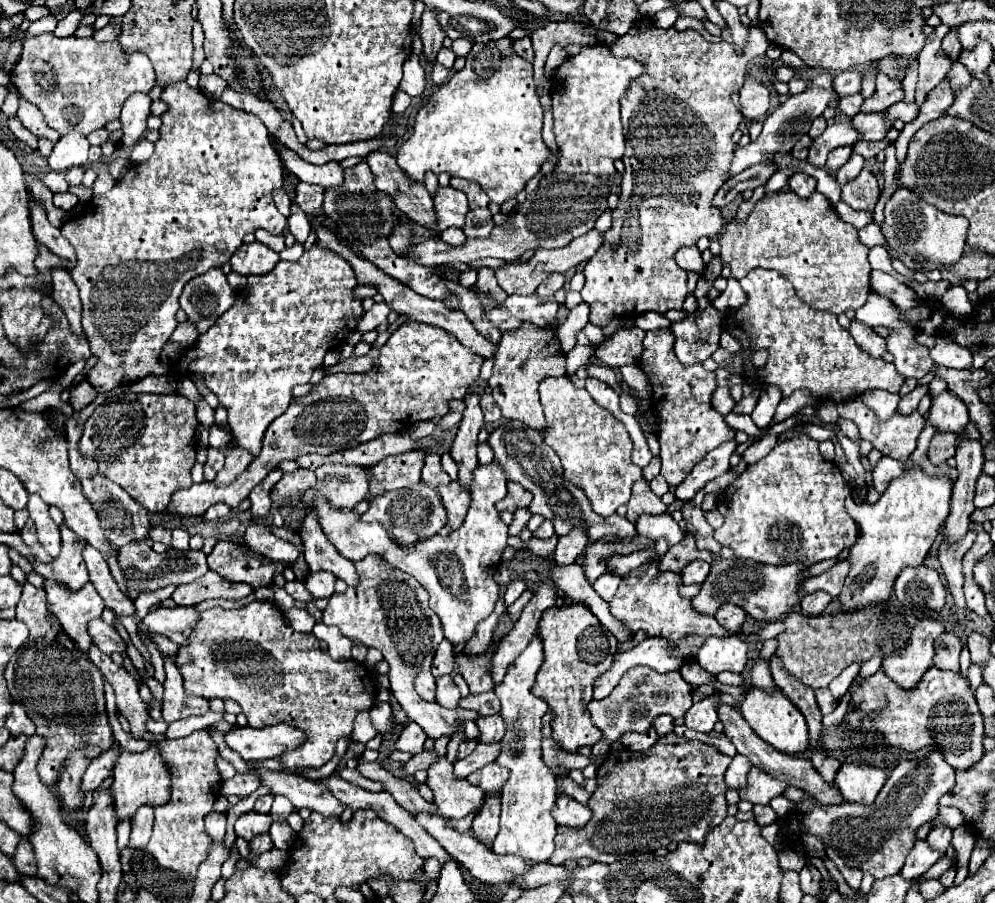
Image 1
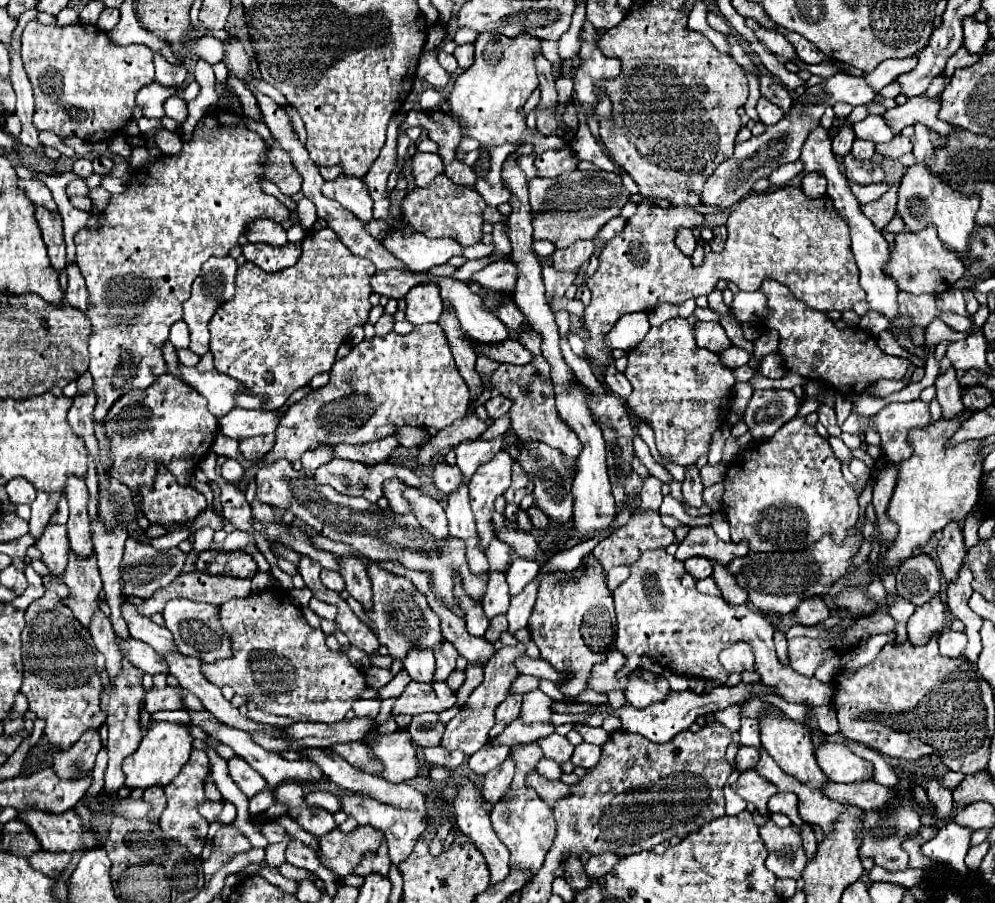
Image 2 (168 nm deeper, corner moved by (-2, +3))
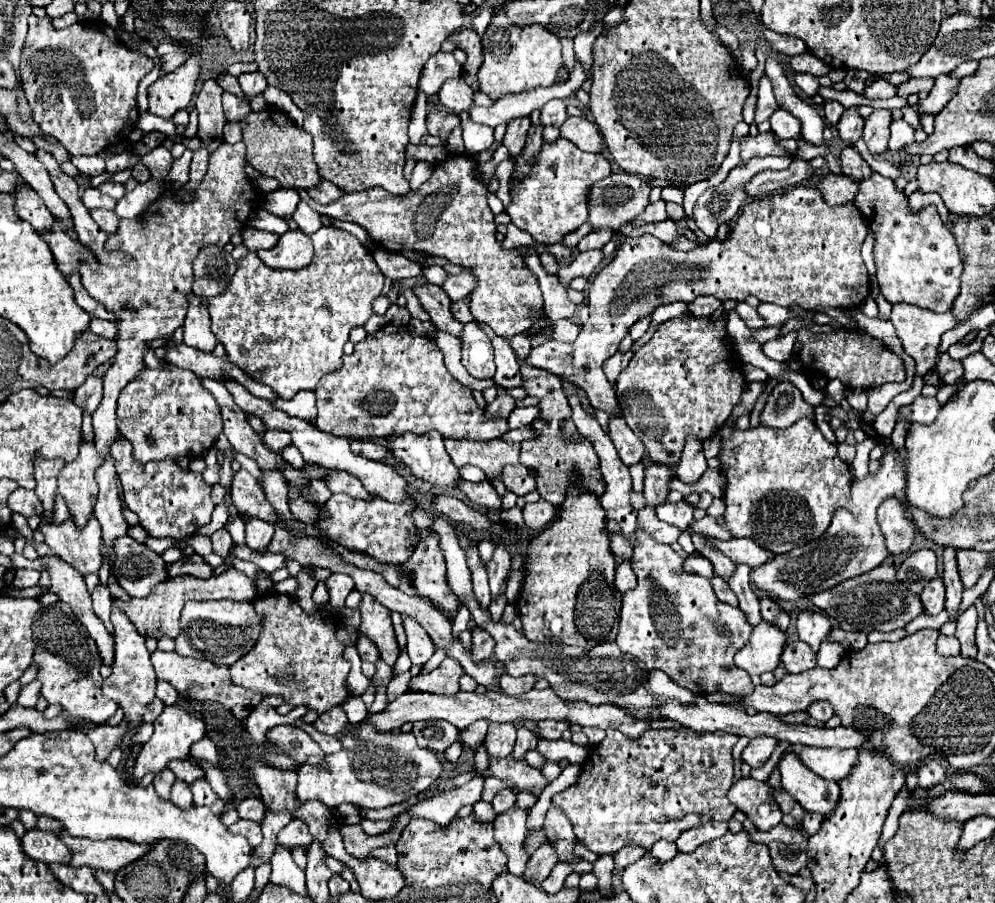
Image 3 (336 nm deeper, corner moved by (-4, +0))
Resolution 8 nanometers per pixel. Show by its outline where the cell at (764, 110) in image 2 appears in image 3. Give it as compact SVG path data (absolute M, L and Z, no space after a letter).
M783 108L775 110L773 116L769 118L771 122L771 130L779 136L779 138L795 138L801 134L801 122L791 116L789 112L785 112Z

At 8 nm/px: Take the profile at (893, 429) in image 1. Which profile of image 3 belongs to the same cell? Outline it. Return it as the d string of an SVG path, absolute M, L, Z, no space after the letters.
M915 398L915 402L911 406L901 406L899 408L899 418L897 420L905 420L905 422L919 422L919 424L931 424L937 418L939 412L939 404L935 398Z

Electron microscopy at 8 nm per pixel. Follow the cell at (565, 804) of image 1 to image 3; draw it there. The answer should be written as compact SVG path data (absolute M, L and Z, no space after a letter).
M507 756L501 760L491 760L489 774L515 784L519 792L523 792L523 790L531 792L535 798L539 798L547 786L547 780L541 774L541 770L531 768L525 760L513 760L513 756Z

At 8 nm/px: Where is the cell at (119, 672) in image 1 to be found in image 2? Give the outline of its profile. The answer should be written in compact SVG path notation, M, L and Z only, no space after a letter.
M101 609L91 619L89 633L91 633L91 639L97 645L97 649L105 655L105 659L107 659L107 673L113 679L119 673L119 669L121 669L121 659L123 657L121 657L119 645L115 641L115 633L113 633L111 621L109 621L109 617Z

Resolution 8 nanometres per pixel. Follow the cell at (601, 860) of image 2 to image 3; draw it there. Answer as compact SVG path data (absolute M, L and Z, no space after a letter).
M625 846L625 848L621 848L619 852L615 852L615 856L613 856L613 860L615 860L615 866L621 870L621 868L627 868L629 864L633 864L635 860L639 860L641 856L645 854L645 848L641 848L641 846Z

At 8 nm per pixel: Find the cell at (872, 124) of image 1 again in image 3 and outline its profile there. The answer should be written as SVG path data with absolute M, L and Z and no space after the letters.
M941 74L935 78L935 86L929 92L929 96L925 100L919 100L919 116L923 114L931 114L931 110L941 110L951 96L957 92L957 78L951 78L947 74Z

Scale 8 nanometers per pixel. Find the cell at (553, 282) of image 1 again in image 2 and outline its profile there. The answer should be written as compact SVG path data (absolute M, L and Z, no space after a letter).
M575 241L575 245L569 245L567 249L557 249L553 253L553 267L555 269L579 269L585 265L593 253L595 245L593 241Z

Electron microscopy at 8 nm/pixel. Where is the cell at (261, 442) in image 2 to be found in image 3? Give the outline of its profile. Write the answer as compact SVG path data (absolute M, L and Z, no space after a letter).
M267 430L263 434L263 444L271 450L271 452L283 452L283 448L287 448L291 444L289 440L289 432L285 430Z

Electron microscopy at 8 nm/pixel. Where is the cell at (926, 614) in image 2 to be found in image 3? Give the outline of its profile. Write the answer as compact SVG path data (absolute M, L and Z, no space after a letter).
M941 578L933 580L933 584L927 584L923 588L921 602L923 602L923 614L927 616L937 616L945 608L945 586Z

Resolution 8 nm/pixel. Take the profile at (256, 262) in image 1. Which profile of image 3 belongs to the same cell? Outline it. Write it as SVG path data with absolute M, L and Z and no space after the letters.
M289 230L281 236L275 248L259 250L257 256L265 262L265 266L275 270L301 270L313 258L313 244L301 230Z

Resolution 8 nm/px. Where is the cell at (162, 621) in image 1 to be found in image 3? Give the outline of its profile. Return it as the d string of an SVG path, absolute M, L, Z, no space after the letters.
M187 602L179 618L181 632L175 638L175 652L179 656L209 660L217 666L231 666L255 644L255 636L259 634L259 620L261 618L253 610L251 602Z

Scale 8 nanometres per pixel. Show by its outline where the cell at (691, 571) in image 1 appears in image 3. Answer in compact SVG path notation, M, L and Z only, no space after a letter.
M699 552L689 554L689 558L685 560L683 568L685 568L687 574L699 574L699 576L705 576L705 578L713 578L715 576L713 566L709 564L709 560L705 556L701 556Z

